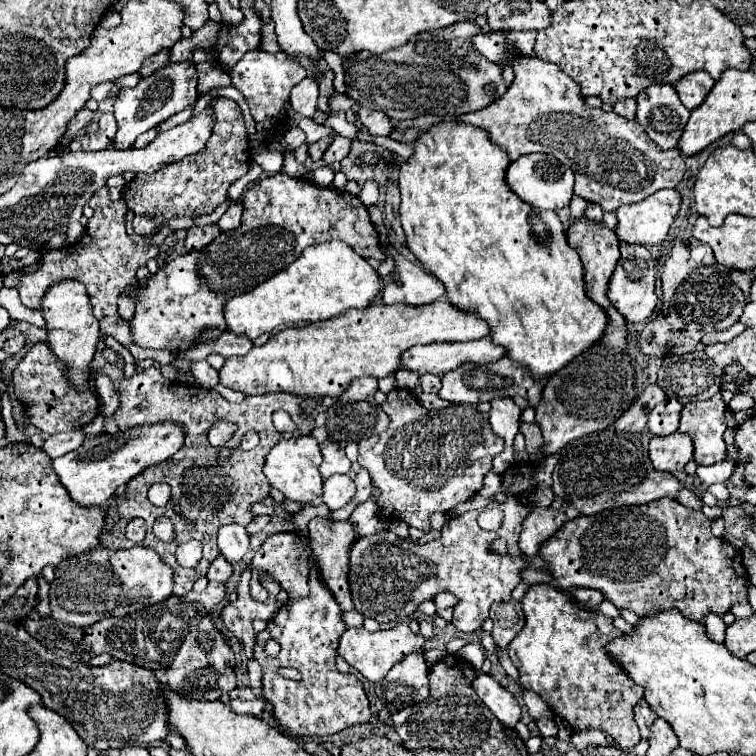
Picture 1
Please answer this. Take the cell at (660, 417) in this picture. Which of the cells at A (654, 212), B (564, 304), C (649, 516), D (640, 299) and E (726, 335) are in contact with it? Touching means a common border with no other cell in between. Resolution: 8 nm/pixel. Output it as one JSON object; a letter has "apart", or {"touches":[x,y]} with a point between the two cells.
{"A":"apart","B":"apart","C":"apart","D":"apart","E":"apart"}

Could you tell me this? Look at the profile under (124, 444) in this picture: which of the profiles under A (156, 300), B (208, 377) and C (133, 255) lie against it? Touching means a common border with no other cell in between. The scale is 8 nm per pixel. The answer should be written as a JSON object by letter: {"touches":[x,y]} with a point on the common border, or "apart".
{"A":"apart","B":"apart","C":"apart"}

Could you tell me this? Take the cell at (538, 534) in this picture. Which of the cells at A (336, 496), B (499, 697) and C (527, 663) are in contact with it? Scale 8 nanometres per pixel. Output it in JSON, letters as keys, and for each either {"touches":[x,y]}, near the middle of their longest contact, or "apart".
{"A":"apart","B":"apart","C":"apart"}

